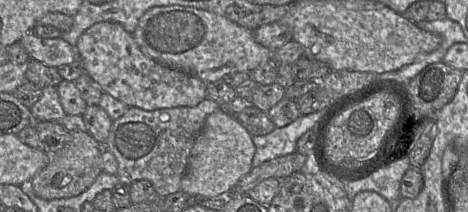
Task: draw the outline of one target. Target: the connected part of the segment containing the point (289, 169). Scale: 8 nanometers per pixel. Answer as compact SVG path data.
M294 152L289 155L271 159L254 167L239 180L234 191L230 194L247 194L248 191L257 186L265 179L275 178L282 180L302 170L307 156Z

